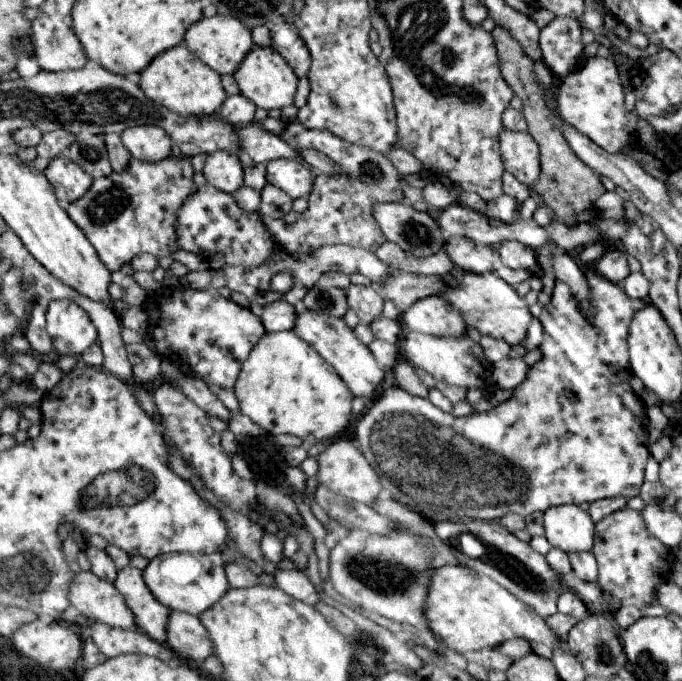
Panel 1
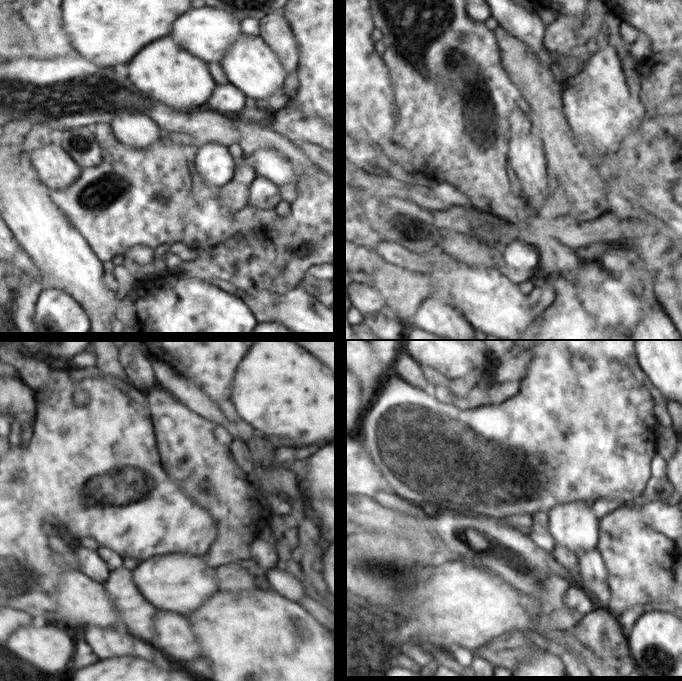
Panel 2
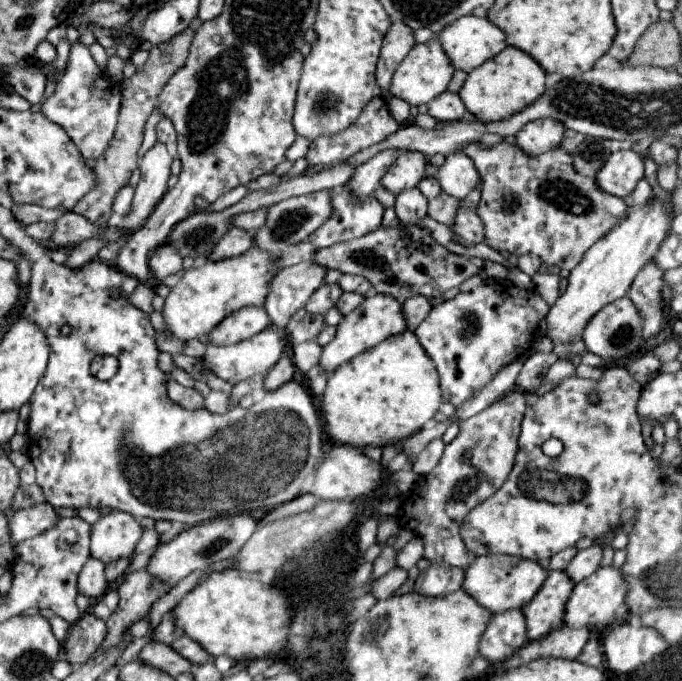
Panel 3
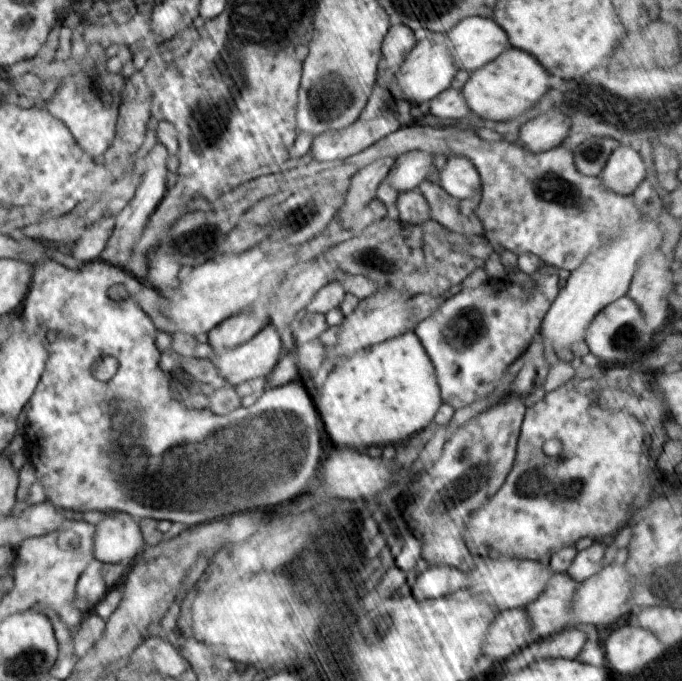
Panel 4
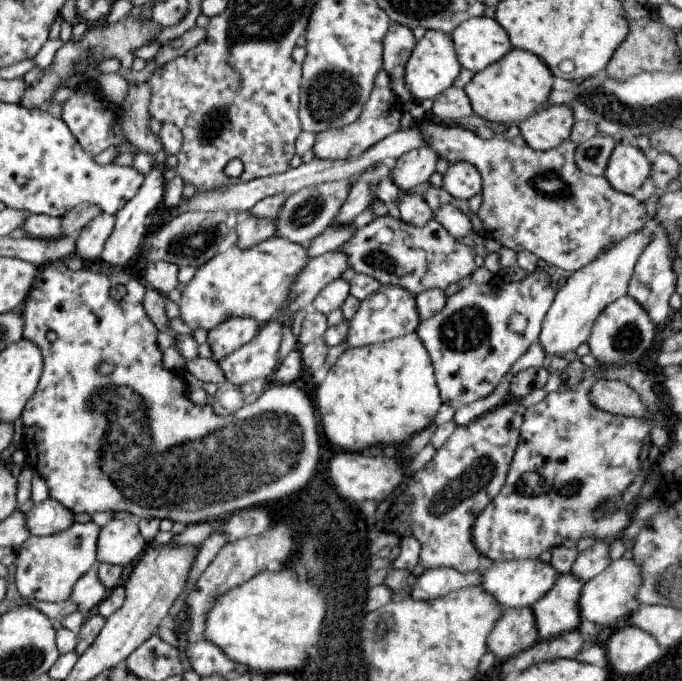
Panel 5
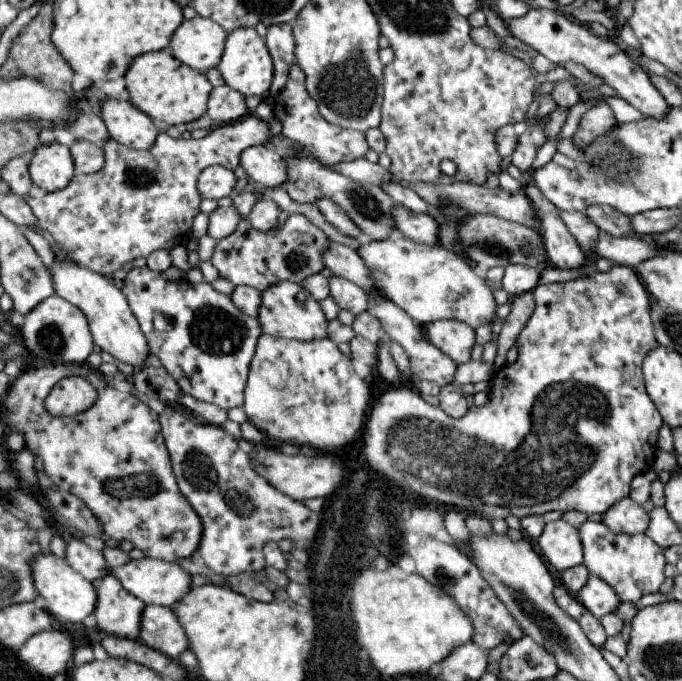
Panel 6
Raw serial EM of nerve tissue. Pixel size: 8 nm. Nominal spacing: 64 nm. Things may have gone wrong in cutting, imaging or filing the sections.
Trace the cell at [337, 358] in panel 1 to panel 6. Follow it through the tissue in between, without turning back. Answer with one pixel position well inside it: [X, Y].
[289, 311]

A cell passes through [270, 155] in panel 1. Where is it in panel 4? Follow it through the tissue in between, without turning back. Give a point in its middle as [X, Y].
[362, 186]

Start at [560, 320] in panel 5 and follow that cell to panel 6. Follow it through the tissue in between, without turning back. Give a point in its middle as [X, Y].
[116, 330]

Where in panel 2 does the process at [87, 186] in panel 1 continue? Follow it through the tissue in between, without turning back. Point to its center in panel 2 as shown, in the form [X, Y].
[57, 170]

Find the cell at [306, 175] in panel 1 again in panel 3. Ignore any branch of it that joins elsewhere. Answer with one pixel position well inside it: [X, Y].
[406, 172]

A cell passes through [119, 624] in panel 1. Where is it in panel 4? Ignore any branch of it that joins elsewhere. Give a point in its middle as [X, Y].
[598, 600]

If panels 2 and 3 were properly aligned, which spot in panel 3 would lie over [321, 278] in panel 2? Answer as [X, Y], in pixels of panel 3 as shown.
[351, 287]

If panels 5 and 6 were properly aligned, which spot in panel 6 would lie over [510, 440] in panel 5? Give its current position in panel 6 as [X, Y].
[171, 440]

